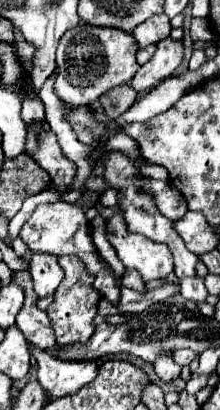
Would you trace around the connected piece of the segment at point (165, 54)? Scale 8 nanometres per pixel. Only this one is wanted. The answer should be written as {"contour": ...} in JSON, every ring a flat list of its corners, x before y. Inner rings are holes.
{"contour":[[162,39,158,43,156,53,152,55,152,59,148,63,144,63,134,77,128,81,128,85,138,93,150,93,156,85,160,85,164,79,172,77,174,71,178,69,178,65,182,63,182,41,174,41,174,39]]}

